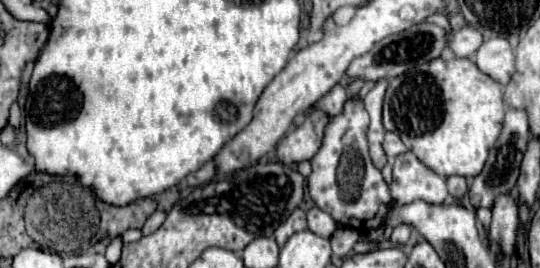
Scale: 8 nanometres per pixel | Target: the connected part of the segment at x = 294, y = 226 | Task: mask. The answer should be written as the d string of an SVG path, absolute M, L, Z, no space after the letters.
M294 209L292 215L274 231L274 237L278 241L278 245L282 247L284 241L288 241L288 237L292 233L298 233L298 231L304 231L306 229L306 213L302 209Z

